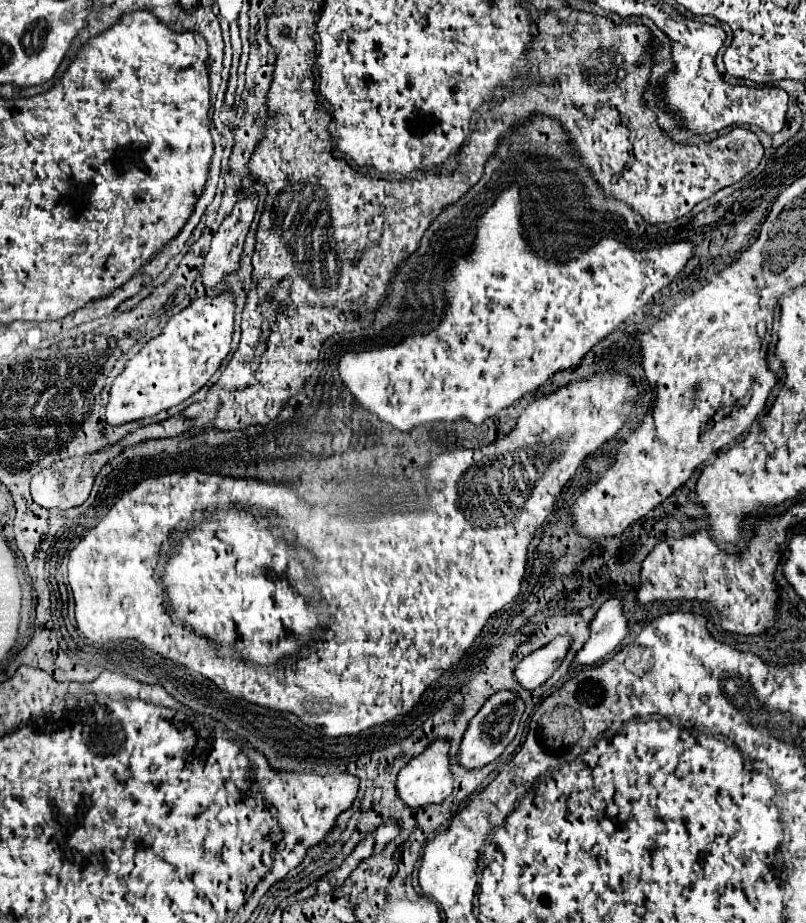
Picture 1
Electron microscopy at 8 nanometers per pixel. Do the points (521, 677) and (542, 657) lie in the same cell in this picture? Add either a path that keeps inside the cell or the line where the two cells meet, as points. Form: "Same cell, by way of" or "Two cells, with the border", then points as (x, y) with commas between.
Same cell, by way of (533, 669)

